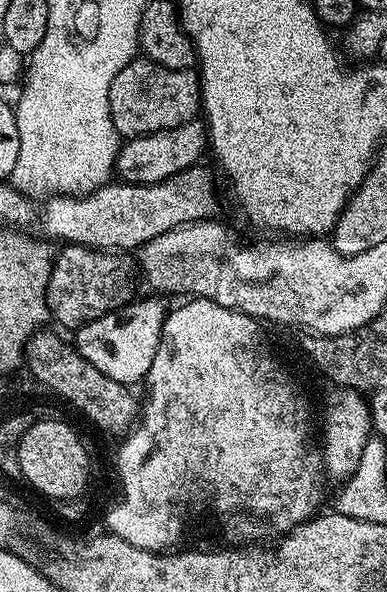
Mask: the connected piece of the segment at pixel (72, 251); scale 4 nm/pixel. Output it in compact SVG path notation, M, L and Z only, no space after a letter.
M65 244L64 249L55 254L52 263L52 274L48 284L48 311L51 320L65 325L69 331L75 331L82 325L88 325L97 321L102 315L113 313L116 309L125 308L132 297L132 273L134 277L134 265L127 261L127 256L116 251L102 249L88 249L85 245Z

